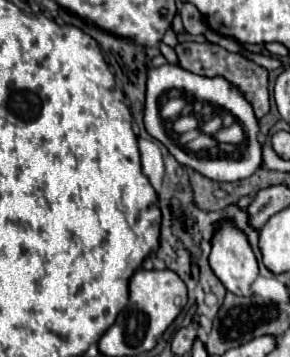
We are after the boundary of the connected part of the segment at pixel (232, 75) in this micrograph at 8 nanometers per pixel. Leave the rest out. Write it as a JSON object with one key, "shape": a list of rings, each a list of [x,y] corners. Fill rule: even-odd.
{"shape":[[[181,43],[175,47],[175,53],[179,57],[181,67],[191,73],[197,73],[203,77],[225,77],[251,103],[259,119],[269,113],[269,73],[267,69],[259,67],[257,63],[237,53],[229,53],[227,49],[213,45],[213,43]]]}

